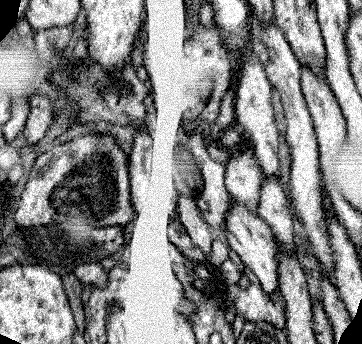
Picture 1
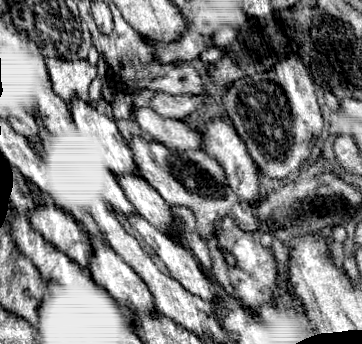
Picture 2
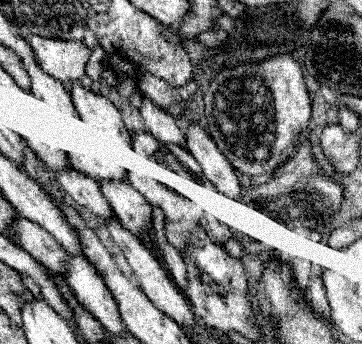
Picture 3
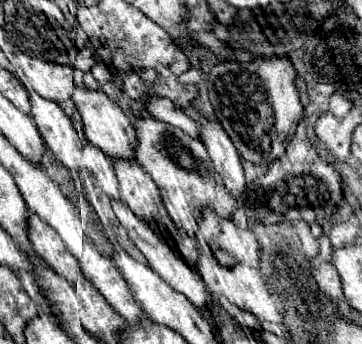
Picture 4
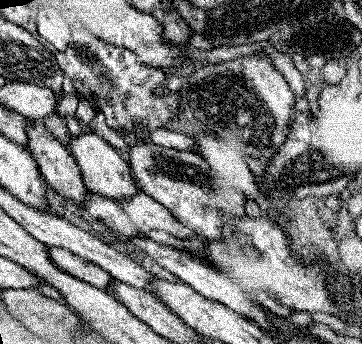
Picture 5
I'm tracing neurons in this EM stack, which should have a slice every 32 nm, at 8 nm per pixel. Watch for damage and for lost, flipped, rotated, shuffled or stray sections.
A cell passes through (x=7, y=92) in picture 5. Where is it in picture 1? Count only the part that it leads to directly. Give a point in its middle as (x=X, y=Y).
(x=255, y=303)

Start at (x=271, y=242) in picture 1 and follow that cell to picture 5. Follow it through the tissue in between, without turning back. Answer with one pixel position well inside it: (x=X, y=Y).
(x=101, y=167)

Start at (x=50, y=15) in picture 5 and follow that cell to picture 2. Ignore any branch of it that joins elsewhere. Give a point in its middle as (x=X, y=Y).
(x=103, y=15)

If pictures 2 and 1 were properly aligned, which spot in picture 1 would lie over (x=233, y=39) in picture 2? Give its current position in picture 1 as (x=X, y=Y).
(x=78, y=263)

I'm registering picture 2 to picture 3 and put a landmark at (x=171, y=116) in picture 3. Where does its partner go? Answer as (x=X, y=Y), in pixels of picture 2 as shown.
(x=187, y=123)

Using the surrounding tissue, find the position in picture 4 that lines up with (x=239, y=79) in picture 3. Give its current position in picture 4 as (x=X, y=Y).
(x=235, y=72)

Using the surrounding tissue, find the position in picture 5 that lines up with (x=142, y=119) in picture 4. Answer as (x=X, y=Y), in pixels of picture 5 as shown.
(x=125, y=146)

